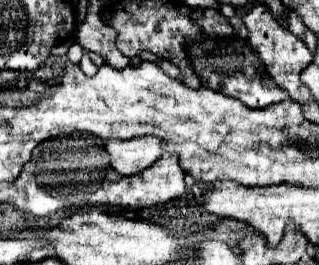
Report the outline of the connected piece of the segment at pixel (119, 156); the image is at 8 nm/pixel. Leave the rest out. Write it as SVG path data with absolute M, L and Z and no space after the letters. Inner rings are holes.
M138 137L128 141L106 141L110 165L120 175L136 175L154 165L164 141L160 137Z

